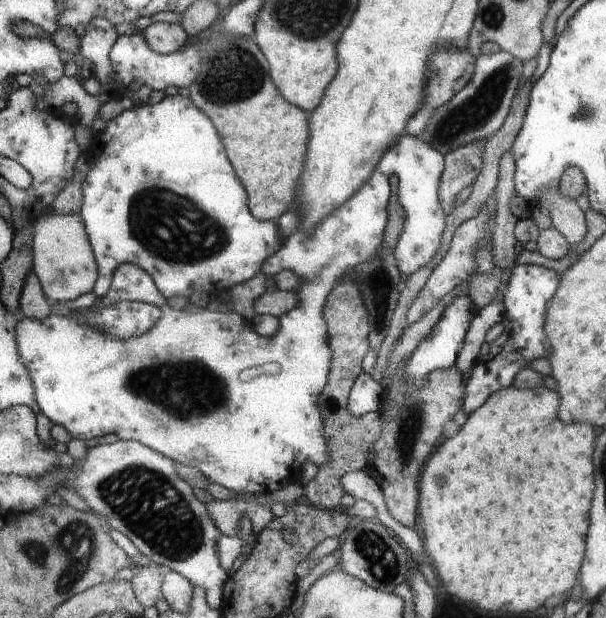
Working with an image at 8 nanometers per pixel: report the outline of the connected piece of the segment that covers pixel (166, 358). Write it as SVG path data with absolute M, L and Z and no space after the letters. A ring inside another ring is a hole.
M406 136L394 150L384 154L384 162L380 162L371 181L346 205L340 206L330 218L316 226L312 234L306 236L299 230L290 236L282 249L264 262L261 270L266 276L274 277L281 271L292 270L304 277L304 286L295 292L300 302L296 308L279 317L280 330L276 336L260 336L250 320L230 310L223 313L199 309L197 313L189 314L183 309L170 308L152 276L131 263L116 270L110 292L106 297L96 299L89 309L96 314L94 310L98 310L98 306L114 306L120 301L139 301L158 306L162 310L162 318L150 333L126 340L114 338L100 326L90 326L86 322L85 311L82 314L71 311L66 316L53 313L42 321L22 316L16 326L17 343L34 382L40 410L53 424L64 426L72 439L92 444L101 436L115 434L124 441L138 440L166 458L200 470L210 482L236 492L239 497L276 492L295 483L299 466L303 466L304 462L310 460L317 468L331 458L319 406L332 367L332 348L324 320L327 299L335 290L342 272L372 260L384 246L384 232L390 218L388 208L394 196L404 218L395 252L400 271L412 276L436 258L447 226L447 215L440 202L440 178L443 175L444 154L420 138ZM266 362L278 362L282 372L278 376L260 376L248 384L240 382L240 372L244 368Z

